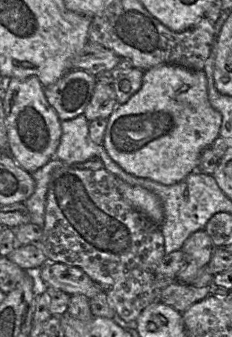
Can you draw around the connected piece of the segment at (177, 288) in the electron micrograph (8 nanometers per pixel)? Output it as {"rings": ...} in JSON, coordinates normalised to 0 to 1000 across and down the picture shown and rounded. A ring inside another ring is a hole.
{"rings":[[[754,837],[685,866],[685,887],[703,902],[737,908],[759,923],[789,929],[836,899],[909,875],[914,864],[918,846],[841,852]]]}

